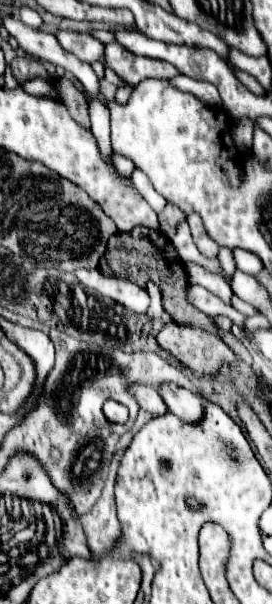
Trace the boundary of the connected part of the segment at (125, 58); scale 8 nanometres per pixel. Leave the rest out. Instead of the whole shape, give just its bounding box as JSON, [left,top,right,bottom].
[106,41,180,85]

